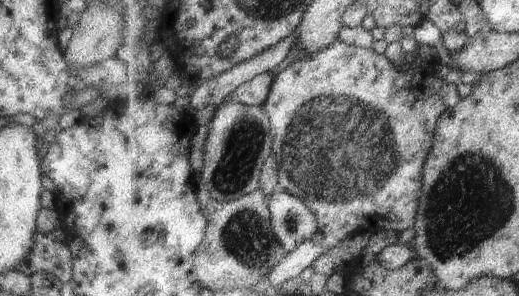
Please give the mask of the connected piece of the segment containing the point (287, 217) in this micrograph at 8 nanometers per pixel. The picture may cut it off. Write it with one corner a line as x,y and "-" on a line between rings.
279,189
269,197
271,224
278,240
291,252
304,241
318,238
317,217
297,196

